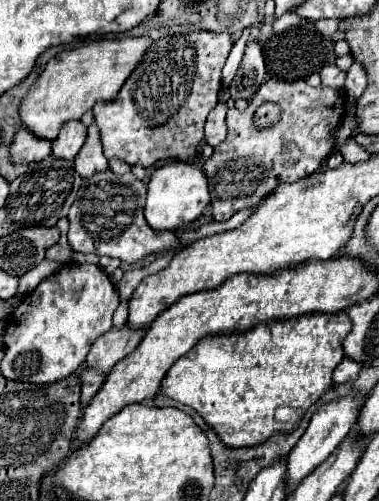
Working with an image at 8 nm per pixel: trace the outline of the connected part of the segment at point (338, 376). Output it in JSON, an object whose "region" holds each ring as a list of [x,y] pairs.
{"region":[[[344,357],[334,371],[334,383],[352,383],[358,377],[358,371],[360,363],[352,361],[350,357]]]}

